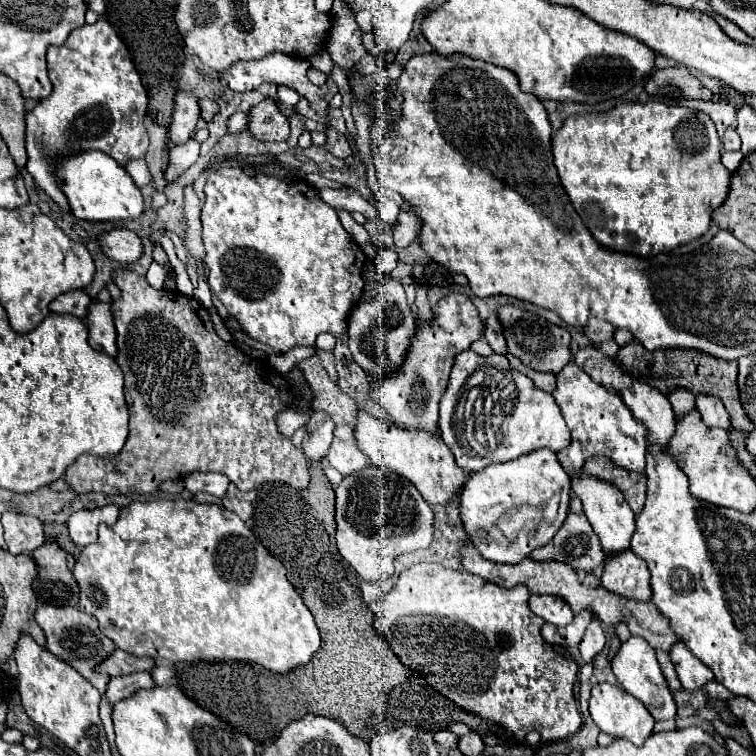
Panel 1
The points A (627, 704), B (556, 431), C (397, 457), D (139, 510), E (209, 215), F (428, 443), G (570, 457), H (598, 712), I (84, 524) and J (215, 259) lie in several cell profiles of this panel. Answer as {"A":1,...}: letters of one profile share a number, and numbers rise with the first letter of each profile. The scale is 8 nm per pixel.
{"A":1,"B":2,"C":3,"D":4,"E":5,"F":3,"G":6,"H":1,"I":7,"J":5}

